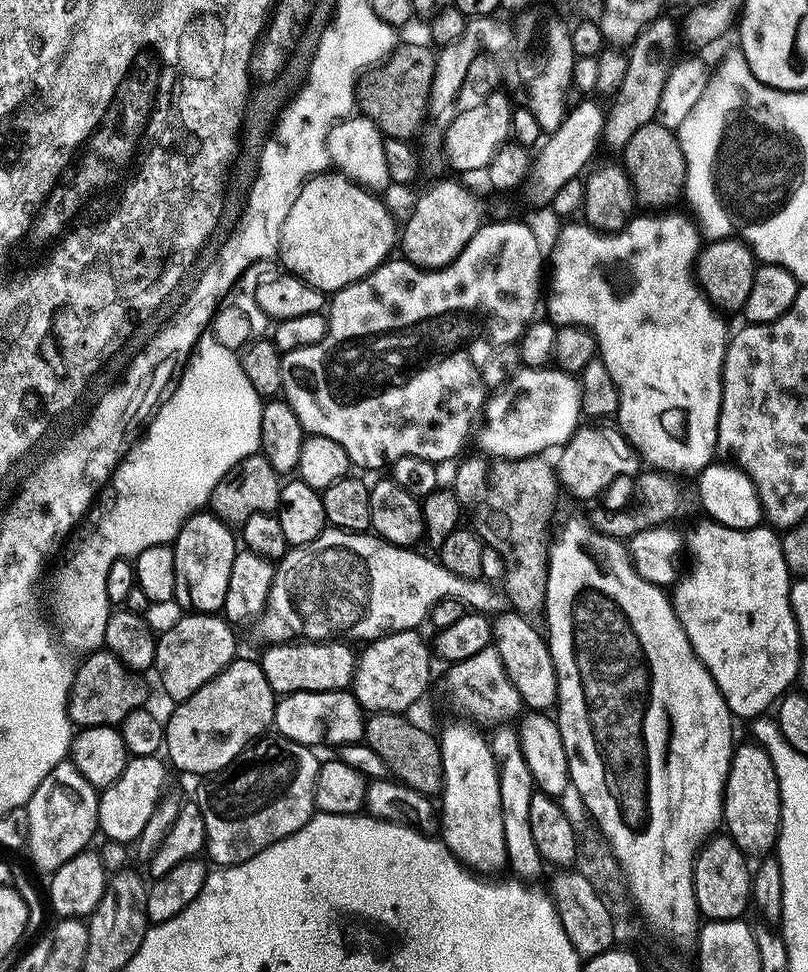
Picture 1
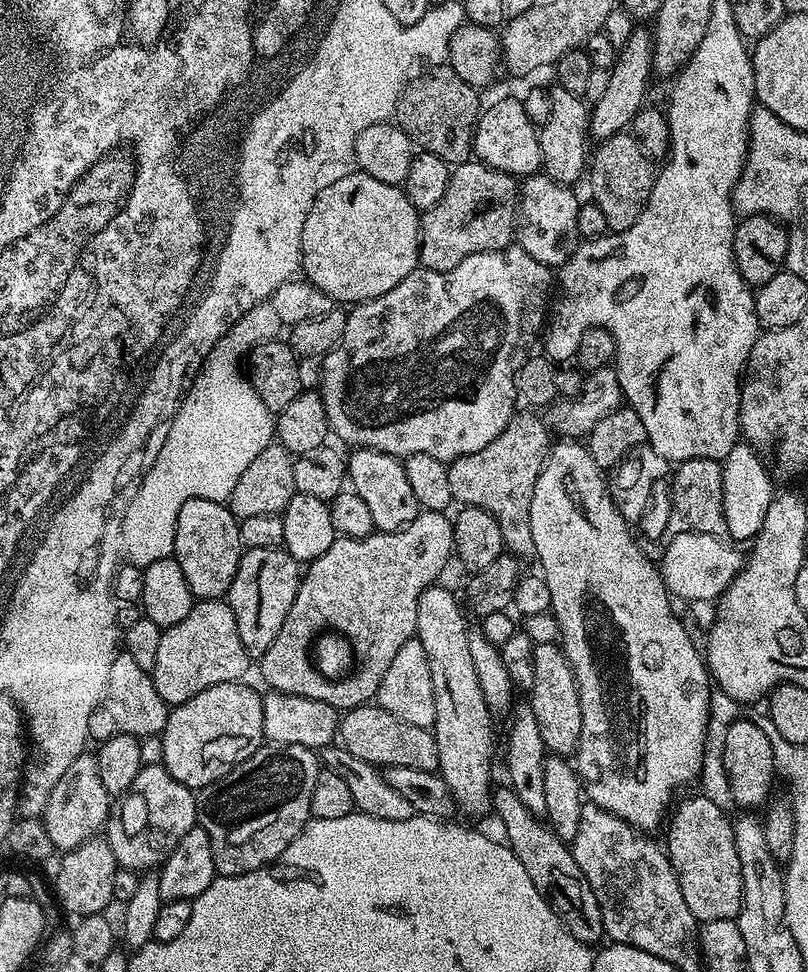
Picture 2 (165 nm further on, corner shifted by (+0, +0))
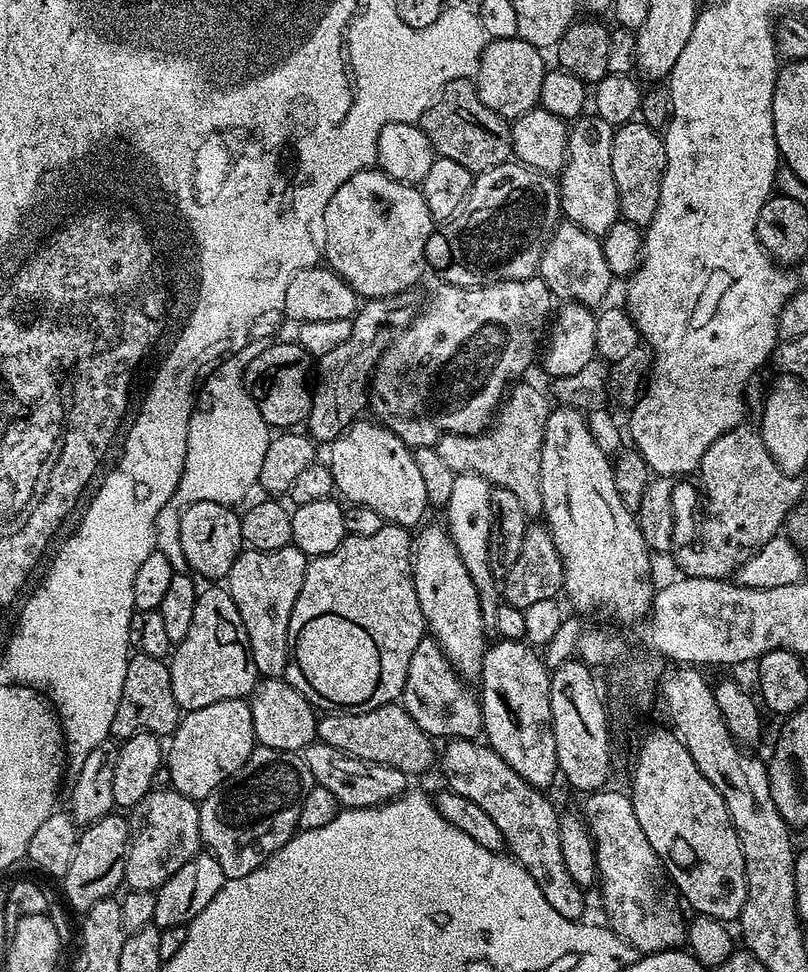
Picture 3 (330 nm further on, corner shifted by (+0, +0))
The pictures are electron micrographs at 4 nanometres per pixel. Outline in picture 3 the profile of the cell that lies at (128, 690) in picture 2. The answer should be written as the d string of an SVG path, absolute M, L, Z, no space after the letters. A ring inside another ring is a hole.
M141 651L129 655L126 678L122 682L122 698L114 714L111 735L123 742L139 732L171 734L176 731L181 715L181 706L174 698L174 686L170 686L168 664L163 659L148 657Z

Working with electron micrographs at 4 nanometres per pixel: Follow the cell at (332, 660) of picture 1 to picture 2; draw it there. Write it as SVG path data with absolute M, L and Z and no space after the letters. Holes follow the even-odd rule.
M421 510L414 518L414 522L410 522L405 528L400 528L396 532L383 533L384 569L382 569L381 572L381 537L379 535L371 534L366 537L337 535L335 542L330 546L330 550L326 550L326 554L322 554L317 560L313 560L307 565L306 571L300 578L300 588L296 591L296 601L290 606L290 614L286 618L282 630L278 630L278 638L274 638L270 650L266 650L266 654L259 657L258 664L260 664L260 672L264 675L265 682L269 684L267 687L277 692L285 692L291 696L301 696L302 698L317 700L318 702L326 702L338 710L356 708L359 704L369 703L380 689L380 683L386 674L386 670L390 670L390 662L394 662L394 654L398 654L398 650L402 650L402 646L405 642L413 639L413 637L417 635L416 619L418 618L418 602L420 601L420 595L422 595L427 588L433 587L433 585L439 581L436 579L443 574L444 567L448 564L448 559L453 559L456 543L454 542L454 530L452 529L452 525L453 521L443 512Z

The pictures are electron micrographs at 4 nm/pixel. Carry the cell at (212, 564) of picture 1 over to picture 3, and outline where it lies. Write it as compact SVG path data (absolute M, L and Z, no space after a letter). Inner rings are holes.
M202 500L187 505L180 514L180 537L188 568L197 577L205 576L208 582L223 581L245 547L239 515L229 505L218 502Z

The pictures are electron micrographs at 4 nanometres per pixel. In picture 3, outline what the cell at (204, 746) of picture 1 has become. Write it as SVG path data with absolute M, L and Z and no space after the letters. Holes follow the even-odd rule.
M244 698L223 700L185 711L170 740L172 745L166 748L166 776L168 772L171 787L194 801L204 800L230 779L257 747L251 703Z

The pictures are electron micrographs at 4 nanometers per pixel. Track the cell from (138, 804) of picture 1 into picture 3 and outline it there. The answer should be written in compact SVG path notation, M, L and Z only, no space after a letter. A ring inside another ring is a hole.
M171 786L153 787L152 791L139 800L130 820L130 843L124 865L124 878L127 887L132 890L151 892L163 886L174 875L175 863L168 864L183 848L191 844L199 845L200 809L197 801L183 796Z

